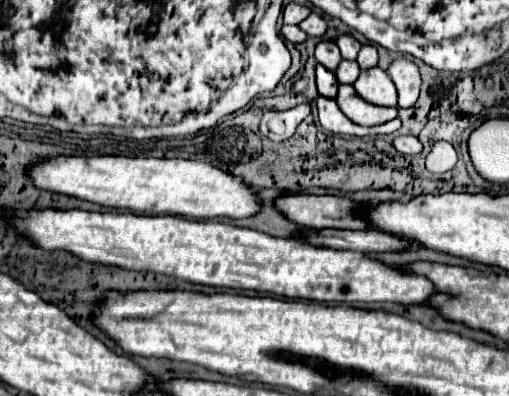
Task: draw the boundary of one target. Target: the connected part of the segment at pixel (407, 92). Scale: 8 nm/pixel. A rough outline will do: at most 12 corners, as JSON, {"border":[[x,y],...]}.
{"border":[[408,59],[388,69],[398,89],[398,107],[418,101],[420,73]]}

